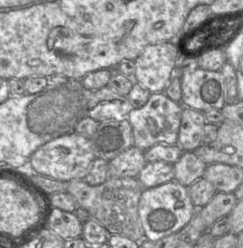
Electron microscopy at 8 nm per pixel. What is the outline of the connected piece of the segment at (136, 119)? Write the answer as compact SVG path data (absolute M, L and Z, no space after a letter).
M164 92L151 93L147 102L139 108L132 108L127 119L132 126L133 145L146 151L156 144L177 144L183 105L175 102Z

